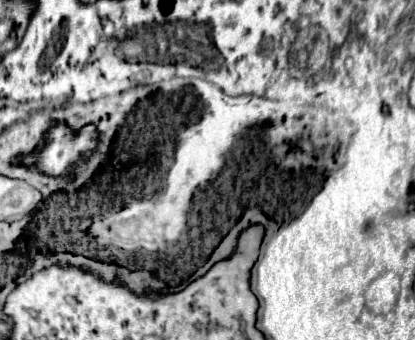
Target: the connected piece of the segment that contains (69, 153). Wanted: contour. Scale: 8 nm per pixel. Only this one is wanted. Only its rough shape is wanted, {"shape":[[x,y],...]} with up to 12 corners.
{"shape":[[58,122],[40,152],[22,158],[50,176],[94,148],[94,126],[72,134]]}

